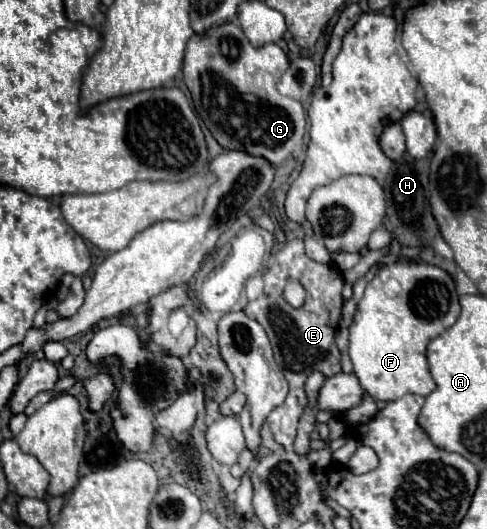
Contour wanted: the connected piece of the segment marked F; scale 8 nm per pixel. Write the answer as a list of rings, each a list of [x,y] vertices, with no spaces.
[[[397,261],[381,267],[379,273],[367,283],[365,295],[357,303],[353,325],[349,327],[349,357],[361,387],[375,401],[395,401],[407,393],[429,395],[435,389],[435,381],[431,379],[427,367],[427,343],[451,327],[457,321],[459,311],[461,307],[455,281],[441,267],[417,261]]]

